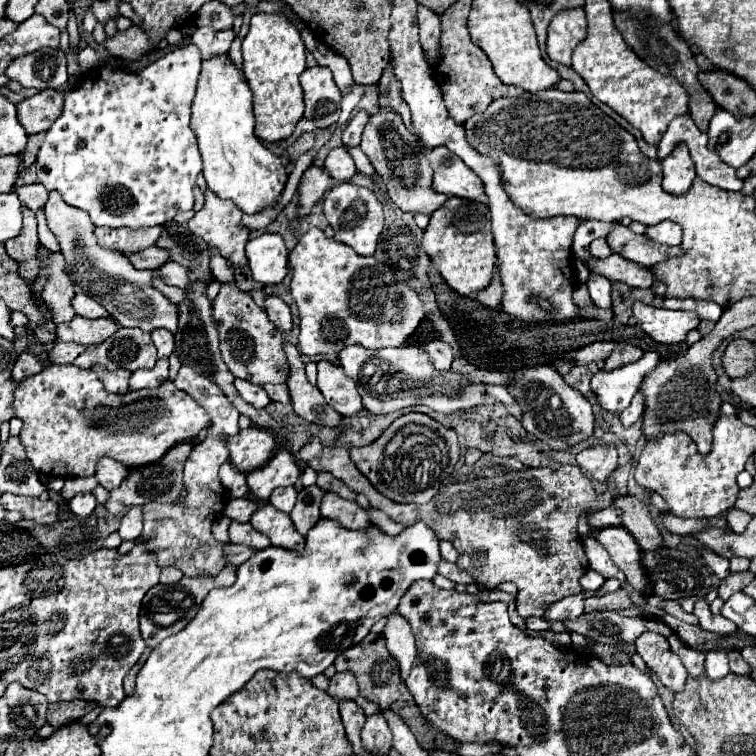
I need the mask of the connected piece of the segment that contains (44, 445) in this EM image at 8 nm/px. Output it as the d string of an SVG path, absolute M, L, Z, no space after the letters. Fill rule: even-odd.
M48 364L42 372L34 374L34 376L28 376L26 380L22 380L14 392L14 410L16 410L16 416L24 422L22 430L20 430L20 440L22 444L26 446L26 454L28 454L28 460L32 462L32 466L42 472L42 474L48 474L48 476L62 476L62 478L90 478L94 476L96 472L96 464L100 458L114 458L118 462L122 462L124 466L128 468L140 468L140 466L148 466L148 464L154 464L158 462L174 444L182 444L182 442L190 442L192 438L196 438L202 430L208 430L210 428L210 418L208 414L182 390L178 390L174 386L174 382L166 380L162 384L162 396L152 396L152 390L132 390L132 392L126 392L126 394L110 394L102 388L102 382L94 376L92 370L82 370L78 366L56 366L56 364Z

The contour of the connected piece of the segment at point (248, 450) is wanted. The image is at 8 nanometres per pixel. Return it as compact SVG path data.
M258 426L240 430L236 436L224 436L224 442L230 450L230 464L244 474L262 468L278 450L274 434Z

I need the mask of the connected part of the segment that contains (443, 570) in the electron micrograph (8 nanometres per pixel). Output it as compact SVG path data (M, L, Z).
M442 560L442 562L440 562L438 572L440 572L444 578L452 580L452 582L462 582L462 584L474 582L474 580L472 580L472 578L468 578L468 574L466 574L466 572L462 572L456 564L450 564L450 562L446 562L446 560Z

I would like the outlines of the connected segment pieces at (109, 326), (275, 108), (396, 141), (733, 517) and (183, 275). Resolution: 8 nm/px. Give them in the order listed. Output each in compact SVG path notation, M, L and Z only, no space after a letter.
M74 316L70 322L62 322L56 328L56 336L62 342L76 342L84 346L102 344L106 338L110 338L116 332L114 320L90 320L84 316Z
M254 14L250 30L242 40L242 56L244 78L254 96L256 136L266 142L288 138L304 114L304 92L298 78L306 70L306 48L298 28L286 18L286 14Z
M380 110L378 114L370 116L370 122L366 124L362 134L360 148L370 158L376 174L382 178L382 182L388 188L388 196L400 210L430 216L436 208L440 208L446 202L448 196L438 194L430 188L432 172L428 168L408 170L408 166L430 166L430 164L426 164L426 158L420 150L418 140L414 140L414 134L404 126L402 118L396 112Z
M736 508L726 510L724 514L726 514L726 520L728 520L730 528L732 528L734 532L738 532L738 534L742 534L744 528L748 526L748 522L752 520L752 516L750 516L748 512L742 512L742 510L736 510Z
M168 262L168 264L164 264L164 266L160 268L160 276L162 276L162 280L164 280L166 284L178 286L178 288L186 288L186 290L194 284L192 278L190 278L188 268L184 268L184 266L178 264L178 262Z

